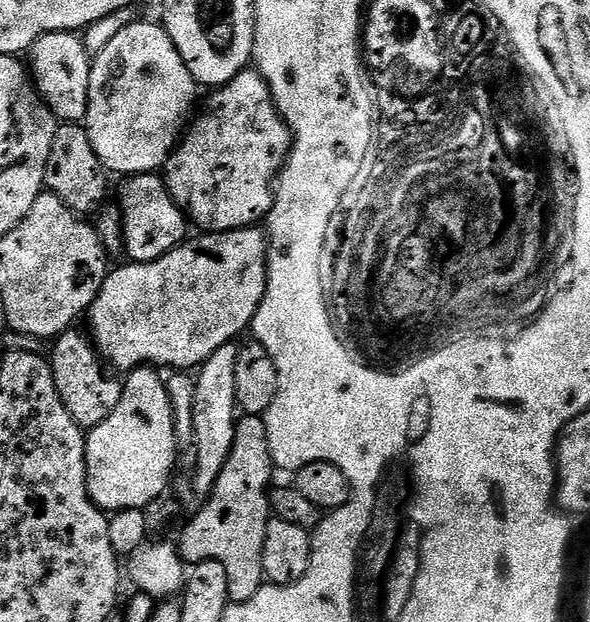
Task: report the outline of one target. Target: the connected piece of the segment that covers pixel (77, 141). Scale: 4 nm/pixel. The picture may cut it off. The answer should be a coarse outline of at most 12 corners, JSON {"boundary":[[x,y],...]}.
{"boundary":[[60,123],[45,188],[69,210],[94,213],[109,173],[86,127]]}

